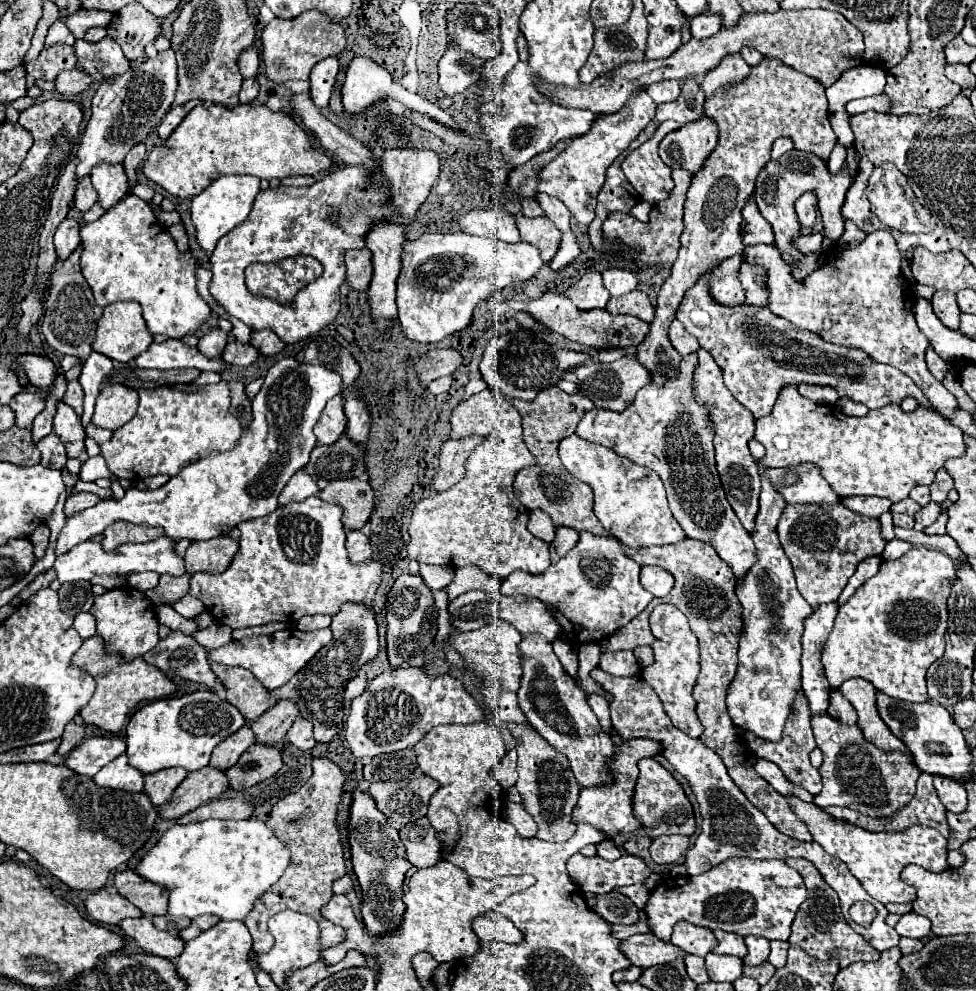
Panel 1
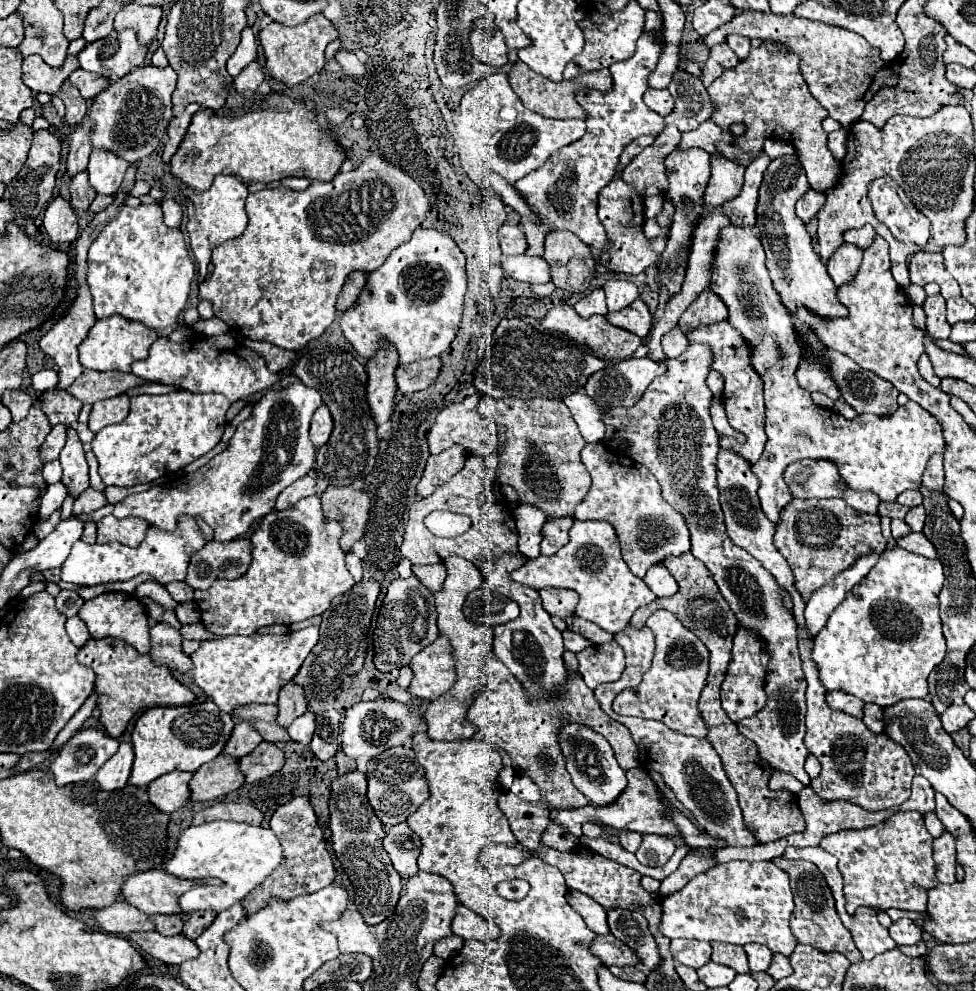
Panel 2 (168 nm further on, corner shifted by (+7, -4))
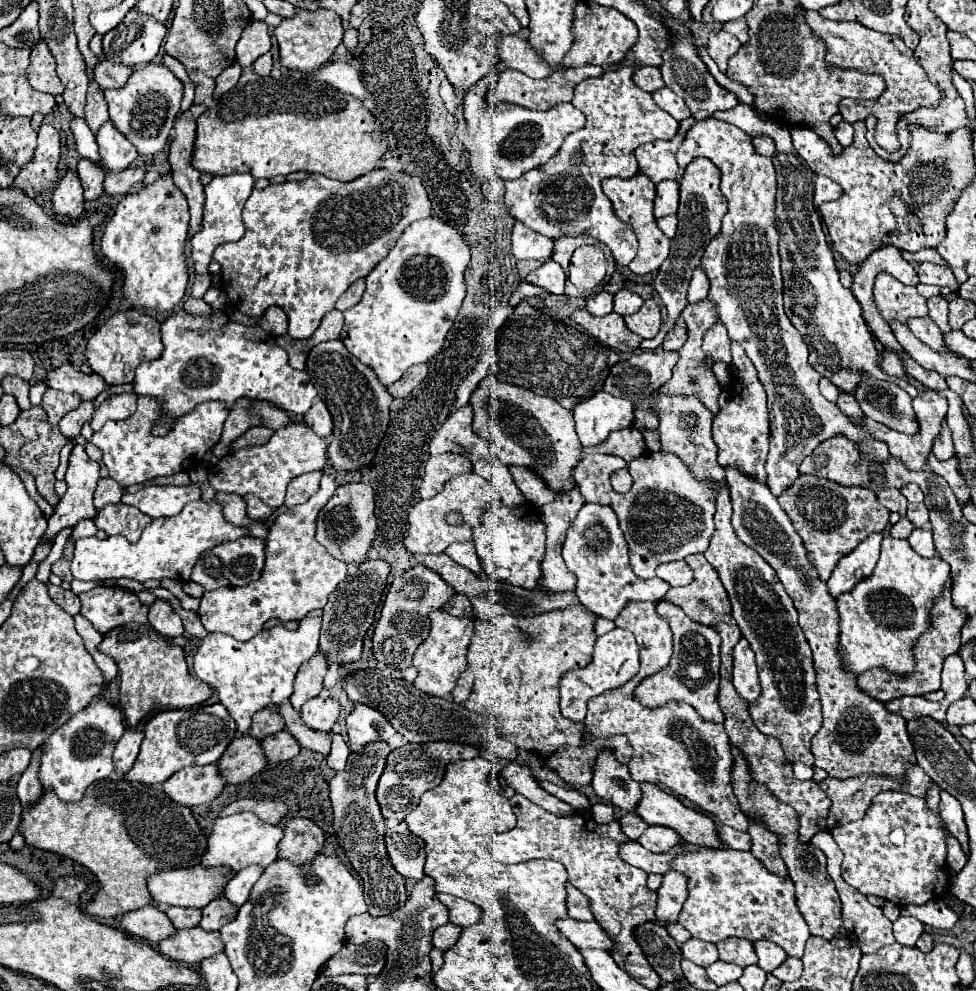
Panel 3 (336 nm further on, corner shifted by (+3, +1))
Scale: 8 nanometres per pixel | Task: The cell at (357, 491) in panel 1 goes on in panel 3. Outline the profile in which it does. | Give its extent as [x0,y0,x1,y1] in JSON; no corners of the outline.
[317,483,377,563]

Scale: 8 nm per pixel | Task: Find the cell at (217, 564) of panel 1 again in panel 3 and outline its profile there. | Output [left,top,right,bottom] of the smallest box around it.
[191,535,265,589]

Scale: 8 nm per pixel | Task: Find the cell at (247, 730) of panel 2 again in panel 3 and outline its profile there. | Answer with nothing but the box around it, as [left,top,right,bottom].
[247,707,283,739]

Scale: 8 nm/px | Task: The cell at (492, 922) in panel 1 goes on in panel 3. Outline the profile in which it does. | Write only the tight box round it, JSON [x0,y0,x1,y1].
[439,893,481,927]

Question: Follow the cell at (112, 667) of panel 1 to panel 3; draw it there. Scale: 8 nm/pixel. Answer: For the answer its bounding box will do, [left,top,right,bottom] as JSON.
[97,623,211,727]

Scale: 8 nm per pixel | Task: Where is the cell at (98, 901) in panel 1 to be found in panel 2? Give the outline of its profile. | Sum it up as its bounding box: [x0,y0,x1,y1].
[95,900,155,936]

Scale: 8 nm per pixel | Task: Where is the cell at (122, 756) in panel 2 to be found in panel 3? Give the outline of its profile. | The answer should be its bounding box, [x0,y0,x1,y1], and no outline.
[113,729,143,777]

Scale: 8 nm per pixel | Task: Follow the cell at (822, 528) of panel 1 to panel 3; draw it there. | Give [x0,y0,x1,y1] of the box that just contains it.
[779,475,889,581]

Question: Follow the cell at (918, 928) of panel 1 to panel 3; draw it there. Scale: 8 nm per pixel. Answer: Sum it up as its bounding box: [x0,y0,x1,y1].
[893,917,923,947]

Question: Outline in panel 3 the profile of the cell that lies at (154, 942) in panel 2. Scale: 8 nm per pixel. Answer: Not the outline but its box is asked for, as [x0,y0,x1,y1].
[157,927,225,965]

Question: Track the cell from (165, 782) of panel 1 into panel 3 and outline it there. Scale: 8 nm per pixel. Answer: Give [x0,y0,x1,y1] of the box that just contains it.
[163,765,223,807]

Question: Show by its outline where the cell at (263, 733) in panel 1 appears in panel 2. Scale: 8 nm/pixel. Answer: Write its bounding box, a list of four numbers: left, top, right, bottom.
[277,680,307,728]

